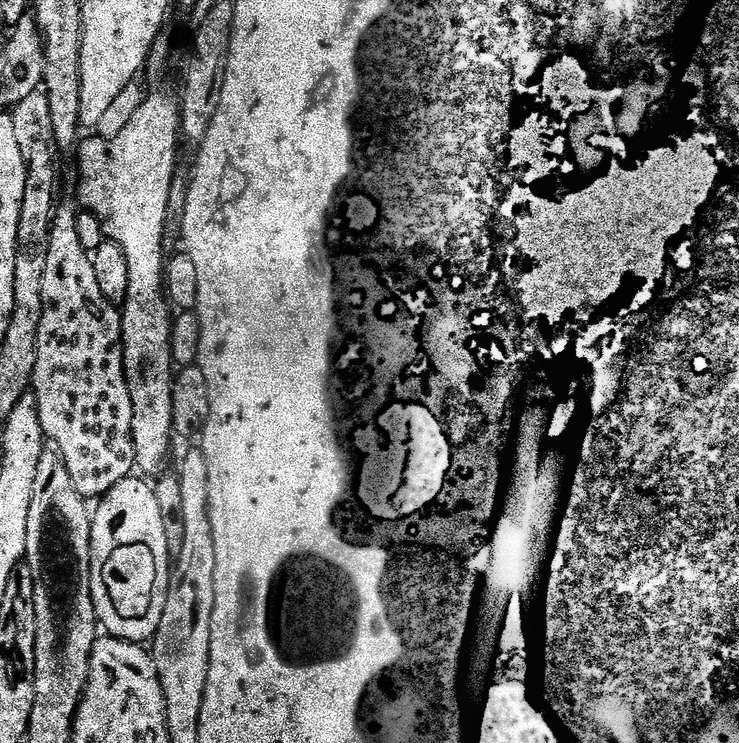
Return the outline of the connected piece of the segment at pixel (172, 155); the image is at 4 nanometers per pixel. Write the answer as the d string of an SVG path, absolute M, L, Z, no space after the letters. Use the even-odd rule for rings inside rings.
M149 91L134 118L131 118L117 137L107 140L97 134L89 136L89 140L79 141L78 151L75 153L76 164L80 167L78 204L83 211L95 214L98 222L102 222L105 237L122 246L122 254L126 254L126 262L130 262L130 290L126 290L126 302L122 306L122 342L126 386L130 390L130 402L134 406L132 437L136 451L136 468L141 473L160 474L165 471L164 463L168 460L168 451L172 448L172 440L174 441L174 407L171 402L174 365L170 348L174 316L170 311L168 294L164 290L166 255L163 250L163 228L166 226L171 183L178 171L176 143L182 140L180 100L168 92Z

